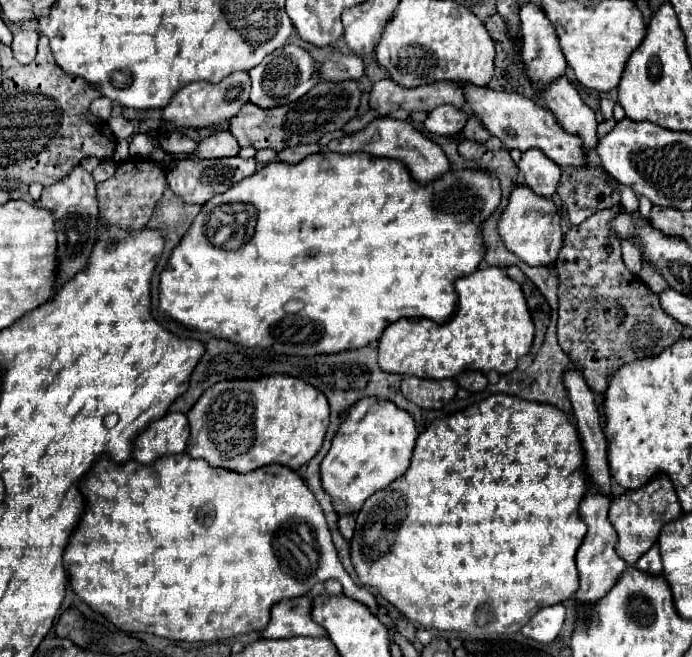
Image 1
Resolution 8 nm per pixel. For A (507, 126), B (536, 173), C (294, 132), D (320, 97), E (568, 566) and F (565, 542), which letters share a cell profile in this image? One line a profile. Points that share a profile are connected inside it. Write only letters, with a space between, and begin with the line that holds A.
A
B
C D
E F

